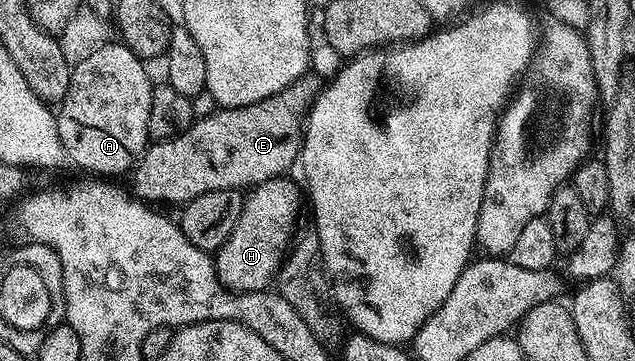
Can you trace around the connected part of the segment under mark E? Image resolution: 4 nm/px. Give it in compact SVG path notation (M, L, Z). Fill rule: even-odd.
M314 72L302 74L297 80L293 80L293 84L289 84L285 88L281 88L281 92L277 92L273 96L269 96L265 100L257 100L248 106L232 106L230 108L219 108L209 115L207 118L200 118L191 123L189 129L184 130L182 134L177 134L173 138L164 138L156 141L154 144L148 145L141 161L138 163L135 174L134 193L138 195L142 201L148 204L159 204L155 202L179 202L178 204L186 204L192 202L198 194L204 194L210 190L237 190L242 191L244 188L259 186L262 182L268 182L271 178L277 178L288 173L287 169L291 165L298 163L301 158L303 149L303 131L307 121L308 114L311 113L311 106L315 102L315 97L321 93L321 81Z

